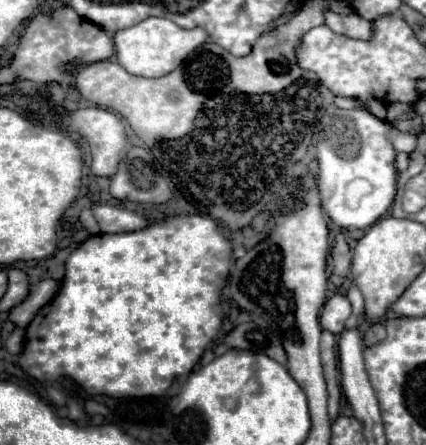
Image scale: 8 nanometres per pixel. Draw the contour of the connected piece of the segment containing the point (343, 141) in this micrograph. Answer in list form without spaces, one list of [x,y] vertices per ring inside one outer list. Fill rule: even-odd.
[[[330,107],[320,121],[320,137],[318,137],[318,163],[320,163],[320,197],[322,207],[328,217],[342,229],[368,229],[372,227],[394,203],[396,195],[396,179],[398,169],[394,167],[396,151],[388,139],[388,131],[384,121],[374,117],[368,111],[346,111]]]

